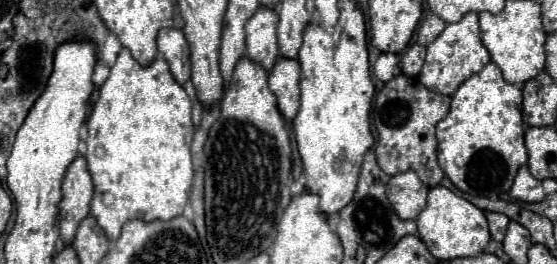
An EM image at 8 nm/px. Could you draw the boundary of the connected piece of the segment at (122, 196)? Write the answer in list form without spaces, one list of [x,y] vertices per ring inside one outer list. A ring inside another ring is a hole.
[[[123,48],[123,50],[121,50],[121,54],[117,56],[117,62],[115,62],[115,64],[111,66],[111,74],[109,74],[109,78],[105,80],[105,84],[103,84],[103,86],[99,88],[99,100],[97,100],[97,102],[94,102],[94,103],[89,104],[87,108],[86,121],[83,124],[83,126],[87,126],[87,140],[83,142],[83,148],[81,148],[81,128],[80,128],[80,132],[79,132],[80,144],[78,147],[78,151],[79,151],[79,154],[83,155],[86,158],[87,168],[89,168],[89,174],[91,174],[91,178],[93,178],[93,184],[95,184],[95,192],[93,192],[93,202],[91,202],[91,214],[93,214],[93,218],[97,220],[97,224],[99,224],[99,226],[103,228],[103,232],[107,234],[107,238],[109,238],[111,242],[113,242],[113,240],[117,240],[117,238],[119,238],[119,234],[121,234],[121,228],[123,228],[123,224],[125,224],[127,220],[133,220],[133,218],[139,218],[139,220],[143,220],[143,222],[153,222],[153,220],[171,220],[171,218],[177,218],[177,216],[181,216],[181,214],[183,214],[183,208],[185,208],[185,206],[191,206],[191,200],[189,199],[189,192],[191,192],[191,182],[193,182],[193,160],[191,159],[193,155],[203,150],[203,147],[208,137],[209,128],[212,126],[215,120],[217,120],[217,118],[219,117],[219,114],[220,114],[219,109],[217,107],[213,107],[209,110],[205,110],[202,116],[201,124],[195,130],[195,128],[193,128],[193,122],[191,122],[191,100],[189,100],[189,96],[187,96],[187,92],[183,90],[183,86],[179,86],[179,84],[175,82],[175,78],[171,76],[171,72],[169,72],[169,66],[167,66],[167,62],[165,62],[165,60],[155,60],[155,62],[153,62],[153,64],[149,64],[149,66],[141,66],[141,64],[139,64],[139,62],[137,62],[137,60],[135,60],[135,58],[131,56],[131,54],[129,54],[129,50],[127,50],[127,48]]]

